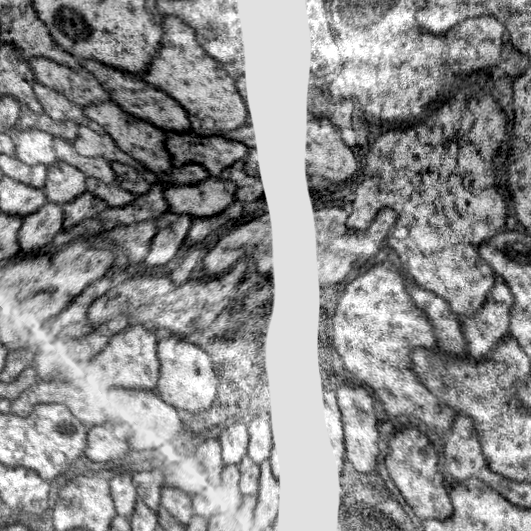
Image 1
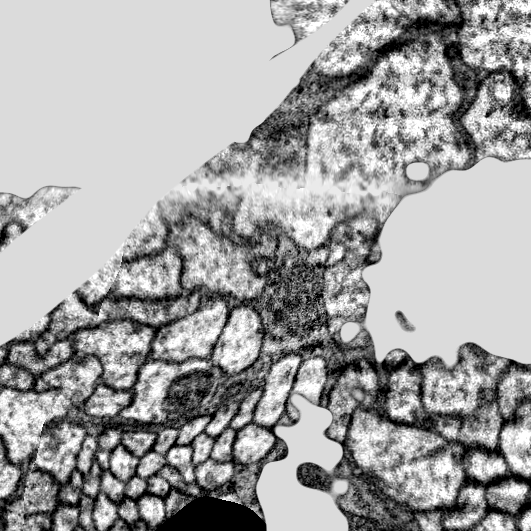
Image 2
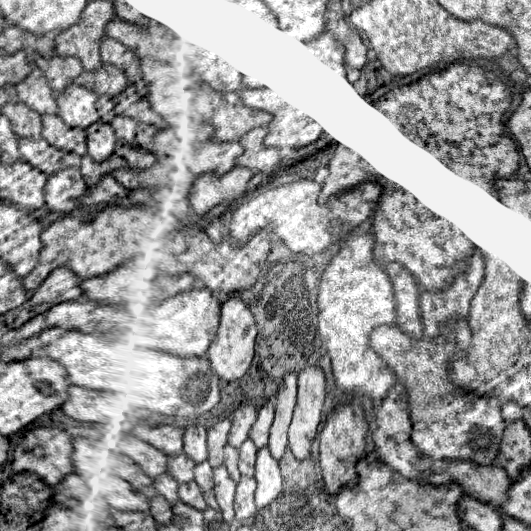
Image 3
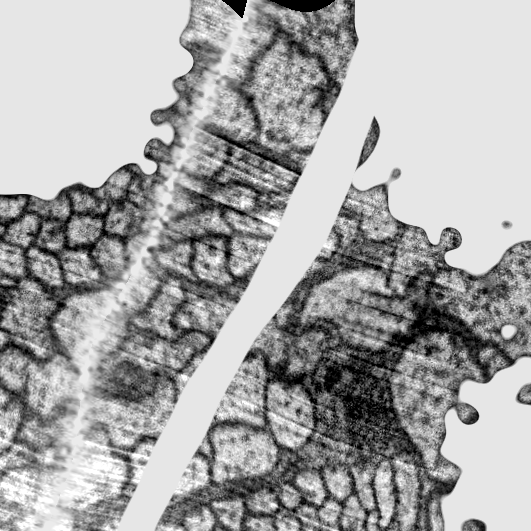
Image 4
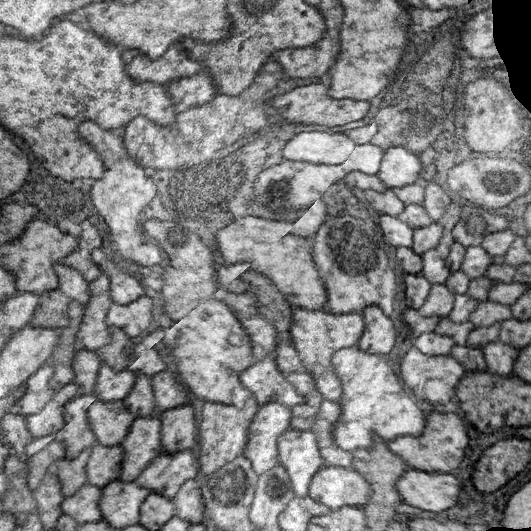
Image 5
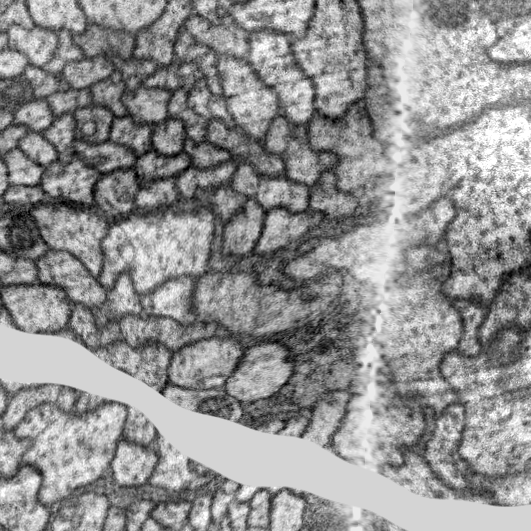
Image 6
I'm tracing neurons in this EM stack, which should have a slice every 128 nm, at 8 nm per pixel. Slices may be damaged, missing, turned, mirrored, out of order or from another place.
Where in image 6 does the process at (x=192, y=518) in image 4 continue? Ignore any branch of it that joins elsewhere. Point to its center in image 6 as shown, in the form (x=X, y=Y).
(x=115, y=524)

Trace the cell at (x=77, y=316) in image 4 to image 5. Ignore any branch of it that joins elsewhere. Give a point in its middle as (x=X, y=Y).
(x=212, y=348)

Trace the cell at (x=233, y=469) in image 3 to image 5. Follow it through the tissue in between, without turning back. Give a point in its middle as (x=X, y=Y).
(x=414, y=216)

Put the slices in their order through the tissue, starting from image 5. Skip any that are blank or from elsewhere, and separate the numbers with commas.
5, 2, 6, 3, 1, 4

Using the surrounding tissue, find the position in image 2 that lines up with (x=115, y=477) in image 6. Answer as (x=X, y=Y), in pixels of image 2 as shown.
(x=88, y=417)

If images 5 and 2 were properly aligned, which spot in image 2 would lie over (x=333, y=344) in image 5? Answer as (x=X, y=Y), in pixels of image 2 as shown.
(x=109, y=351)

